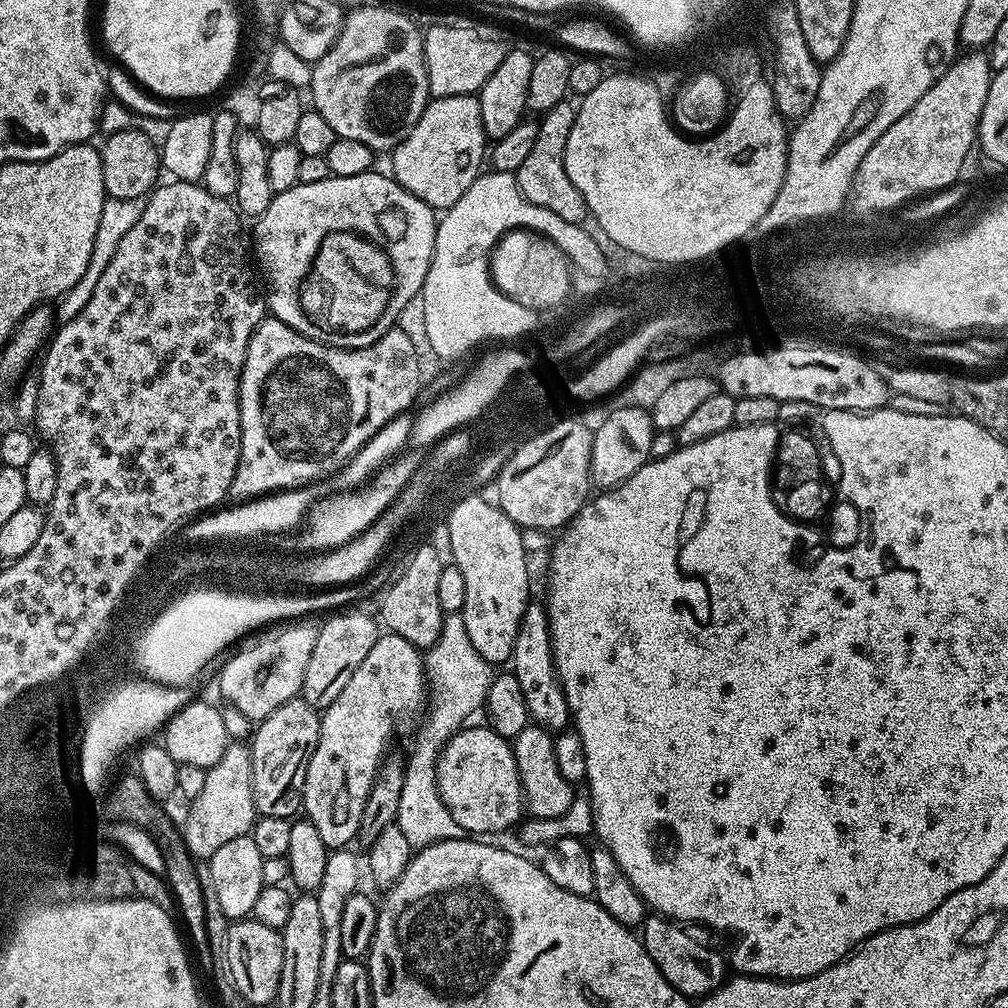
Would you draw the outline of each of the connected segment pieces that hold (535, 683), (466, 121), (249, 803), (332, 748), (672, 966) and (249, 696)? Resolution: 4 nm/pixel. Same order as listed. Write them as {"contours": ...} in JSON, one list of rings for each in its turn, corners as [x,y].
{"contours":[[[[529,603],[528,608],[524,611],[520,629],[514,638],[510,672],[511,675],[518,678],[518,686],[522,686],[522,698],[526,698],[526,710],[531,723],[539,724],[540,727],[548,729],[553,734],[559,734],[564,727],[569,727],[570,713],[568,703],[560,685],[560,677],[556,675],[556,663],[552,660],[552,639],[548,633],[548,613],[543,603]]],[[[438,96],[425,108],[418,122],[409,130],[408,137],[398,147],[392,149],[390,172],[398,184],[429,207],[435,210],[447,210],[450,206],[454,206],[454,202],[458,202],[458,198],[462,198],[462,194],[466,194],[466,190],[470,190],[470,186],[480,175],[482,171],[480,163],[483,160],[485,163],[486,160],[484,144],[486,148],[486,140],[480,127],[479,103],[474,102],[472,96]]],[[[247,751],[236,757],[225,754],[203,776],[204,781],[198,784],[196,796],[189,803],[189,818],[182,829],[190,854],[200,862],[223,853],[227,849],[224,847],[234,843],[239,836],[247,837],[258,819],[252,793],[252,757]]],[[[377,635],[374,646],[370,646],[370,654],[366,654],[366,658],[362,658],[362,666],[350,674],[350,682],[346,682],[342,694],[338,694],[338,698],[334,698],[334,702],[323,709],[320,737],[312,750],[304,779],[303,815],[312,823],[314,830],[318,830],[322,842],[330,850],[347,849],[351,845],[348,843],[359,837],[362,810],[376,781],[376,773],[386,759],[388,743],[400,720],[414,715],[425,704],[426,681],[421,653],[401,636]]],[[[649,914],[645,916],[644,923],[639,929],[638,935],[644,945],[646,954],[650,954],[650,958],[654,962],[654,966],[658,966],[658,970],[666,978],[666,982],[670,982],[670,986],[677,988],[683,996],[689,998],[703,998],[716,991],[721,984],[725,983],[724,964],[726,968],[726,960],[719,956],[716,952],[711,952],[704,944],[699,944],[696,940],[691,940],[686,933],[683,932],[681,925],[675,920],[668,919],[667,916],[659,914]]],[[[297,619],[295,622],[277,623],[263,629],[259,634],[245,639],[236,652],[224,664],[220,672],[220,692],[224,695],[224,704],[234,710],[240,710],[246,718],[253,722],[263,722],[274,710],[278,710],[286,702],[297,699],[301,695],[306,666],[310,666],[310,654],[314,654],[314,642],[320,633],[319,627],[311,619]]]]}

